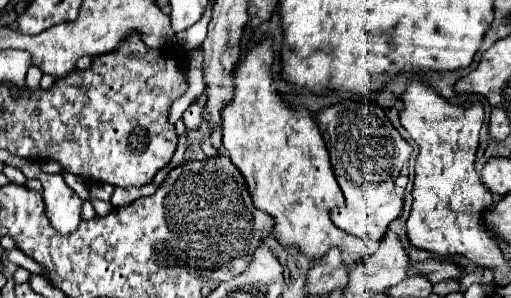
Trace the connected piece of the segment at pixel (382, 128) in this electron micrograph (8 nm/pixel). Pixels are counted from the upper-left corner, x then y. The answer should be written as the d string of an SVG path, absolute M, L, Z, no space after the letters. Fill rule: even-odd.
M345 100L317 114L317 126L331 156L331 168L345 196L345 208L335 208L331 220L343 232L361 240L379 242L387 226L399 218L403 200L395 192L395 178L411 156L411 146L393 128L383 108L357 100Z

